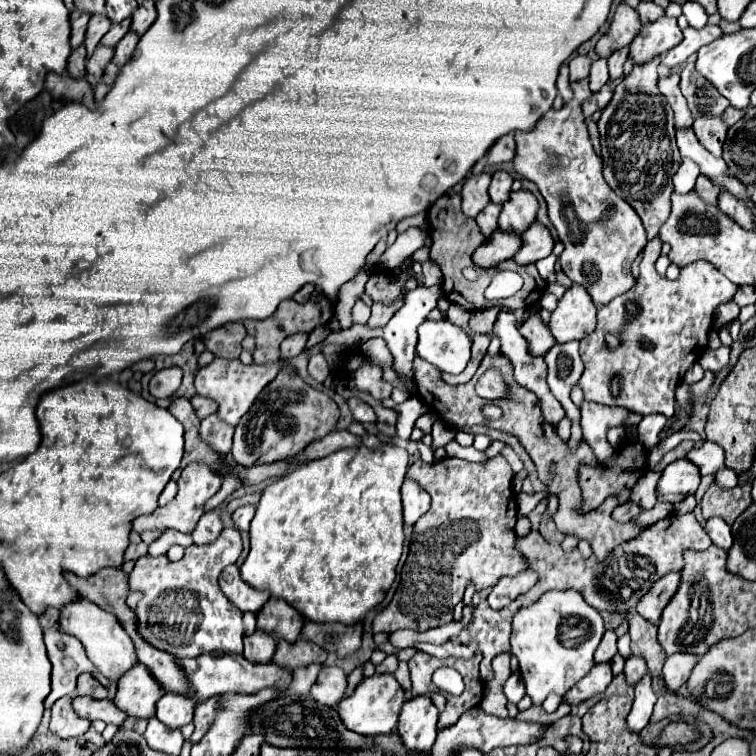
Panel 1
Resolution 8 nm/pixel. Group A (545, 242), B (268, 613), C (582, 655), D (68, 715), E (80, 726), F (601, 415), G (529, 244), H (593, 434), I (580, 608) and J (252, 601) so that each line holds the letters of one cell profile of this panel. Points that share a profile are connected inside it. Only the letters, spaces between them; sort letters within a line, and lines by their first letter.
A G
B
C I
D E
F H
J

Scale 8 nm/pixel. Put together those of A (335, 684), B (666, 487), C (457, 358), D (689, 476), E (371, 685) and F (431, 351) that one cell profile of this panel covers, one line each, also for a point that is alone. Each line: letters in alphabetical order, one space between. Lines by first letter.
A
B D
C F
E

